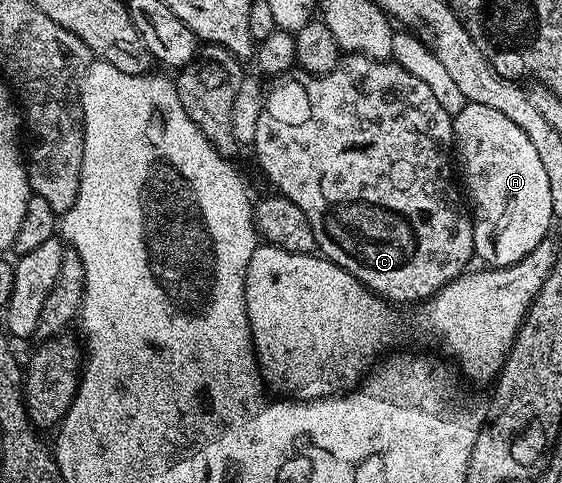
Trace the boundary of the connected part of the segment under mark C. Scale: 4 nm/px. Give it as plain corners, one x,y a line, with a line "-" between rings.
346,53
340,59
340,62
333,70
320,76
314,76
306,72
290,72
282,74
276,79
277,82
272,87
268,87
265,96
265,111
259,116
259,125
255,132
255,140
251,144
252,149
257,149
257,162
261,165
263,173
269,177
269,182
273,185
272,189
281,197
291,200
291,204
299,204
299,209
303,211
303,216
307,216
307,221
311,223
311,232
315,232
315,240
317,241
317,250
330,262
339,264
339,268
343,268
347,272
351,272
351,276
355,276
361,282
362,286
372,290
373,293
380,295
391,304
397,302
417,302
422,303
424,300
431,298
437,291
447,285
452,278
457,278
460,274
466,273
469,261
474,261
473,252
473,219
470,211
467,209
466,203
463,201
462,191
459,189
458,179
455,177
455,147
453,145
453,120
447,111
443,108
443,104
439,104
439,100
435,100
435,92
431,92
431,88
427,88
427,84
423,80
419,80
419,76
415,76
411,72
407,72
407,68
403,68
396,60
381,61
379,59
369,58
363,54

